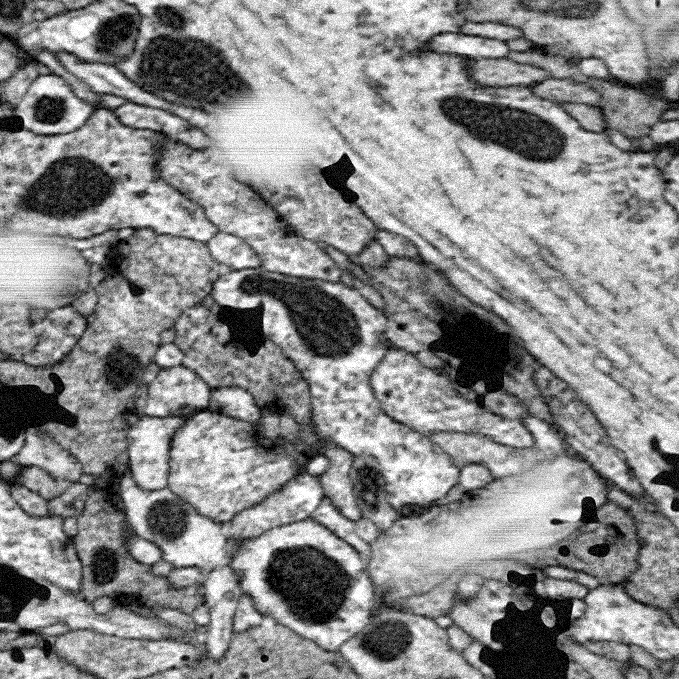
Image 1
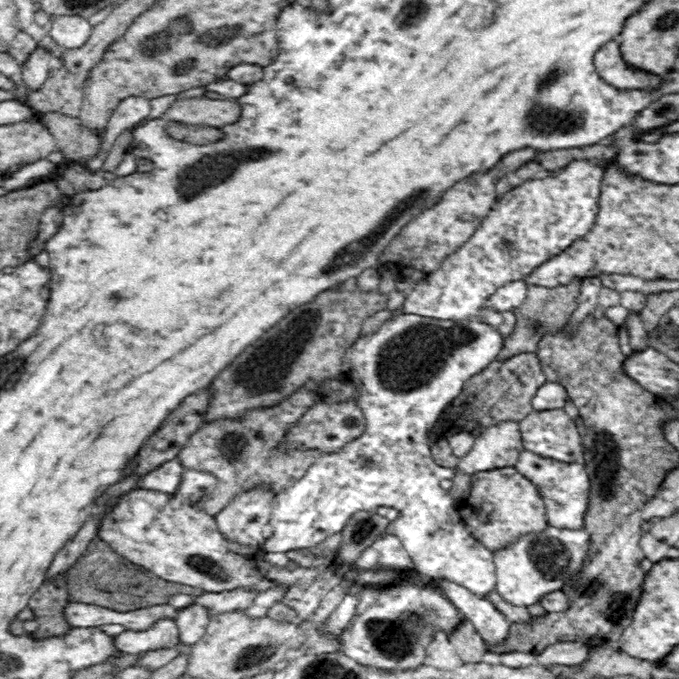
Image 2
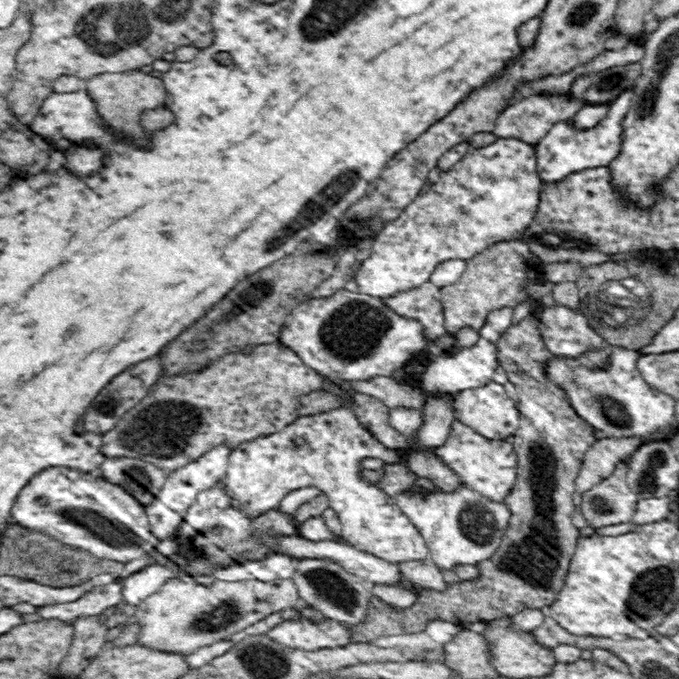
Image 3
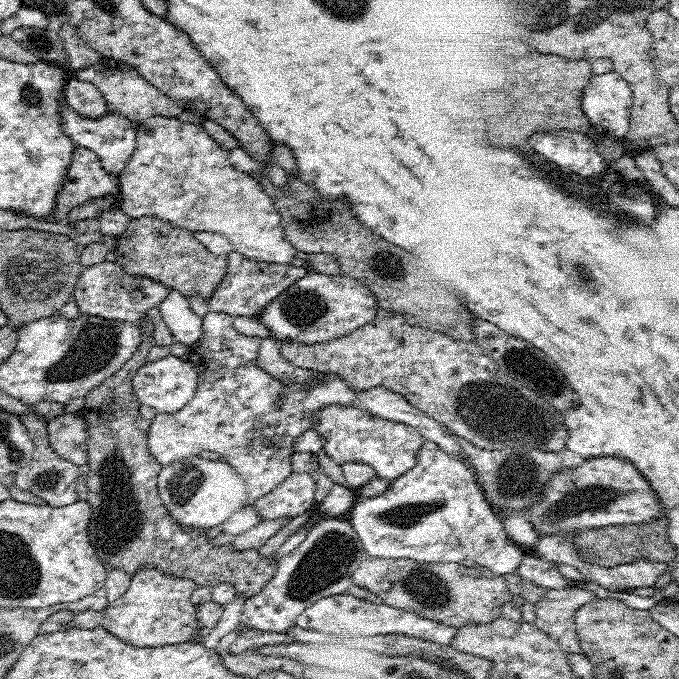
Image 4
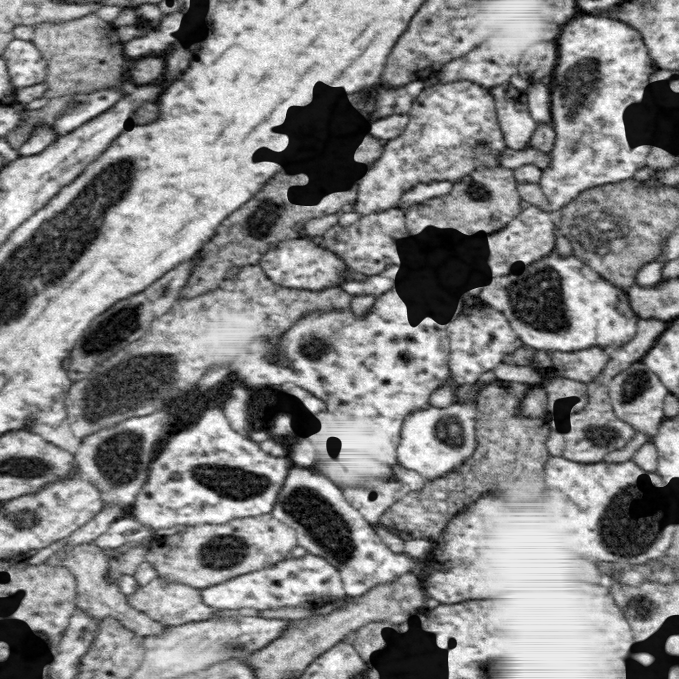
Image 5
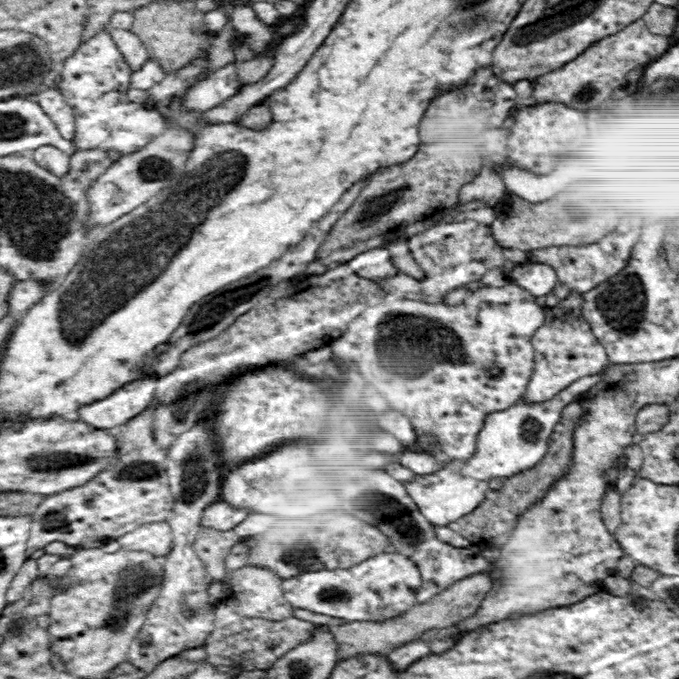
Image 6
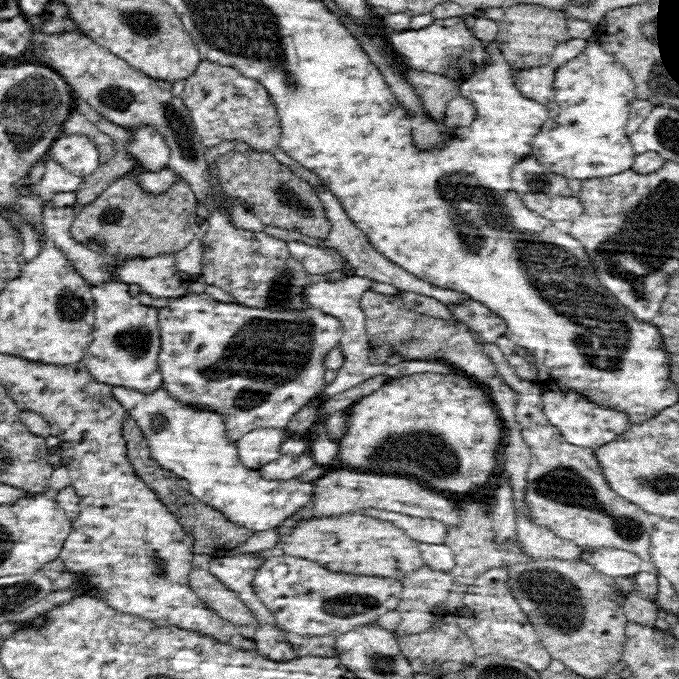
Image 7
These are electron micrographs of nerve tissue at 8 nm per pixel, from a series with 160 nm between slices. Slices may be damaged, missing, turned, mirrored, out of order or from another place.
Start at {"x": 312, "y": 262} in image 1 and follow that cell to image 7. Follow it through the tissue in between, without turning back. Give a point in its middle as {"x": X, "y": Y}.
{"x": 144, "y": 145}

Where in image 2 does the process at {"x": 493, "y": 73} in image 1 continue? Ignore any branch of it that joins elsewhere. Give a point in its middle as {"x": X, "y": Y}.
{"x": 187, "y": 111}

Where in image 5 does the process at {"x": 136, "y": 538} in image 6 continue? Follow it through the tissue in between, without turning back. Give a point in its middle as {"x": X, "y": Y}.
{"x": 96, "y": 595}

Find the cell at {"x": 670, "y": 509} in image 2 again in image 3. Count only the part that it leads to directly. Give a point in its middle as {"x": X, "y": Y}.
{"x": 601, "y": 462}

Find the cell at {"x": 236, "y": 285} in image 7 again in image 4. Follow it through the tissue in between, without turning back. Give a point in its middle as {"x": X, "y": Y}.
{"x": 248, "y": 286}

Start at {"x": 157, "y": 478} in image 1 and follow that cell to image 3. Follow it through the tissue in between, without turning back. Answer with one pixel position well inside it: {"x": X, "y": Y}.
{"x": 490, "y": 467}

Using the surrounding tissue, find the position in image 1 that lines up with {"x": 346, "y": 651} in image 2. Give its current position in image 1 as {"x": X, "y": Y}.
{"x": 373, "y": 608}

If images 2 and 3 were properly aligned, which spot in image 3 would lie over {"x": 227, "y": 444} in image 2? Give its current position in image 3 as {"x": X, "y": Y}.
{"x": 162, "y": 422}

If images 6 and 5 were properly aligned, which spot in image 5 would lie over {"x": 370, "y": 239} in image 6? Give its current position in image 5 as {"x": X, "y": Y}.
{"x": 278, "y": 236}

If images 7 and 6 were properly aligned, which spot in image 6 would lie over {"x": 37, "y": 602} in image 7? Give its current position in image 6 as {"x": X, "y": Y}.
{"x": 647, "y": 598}

